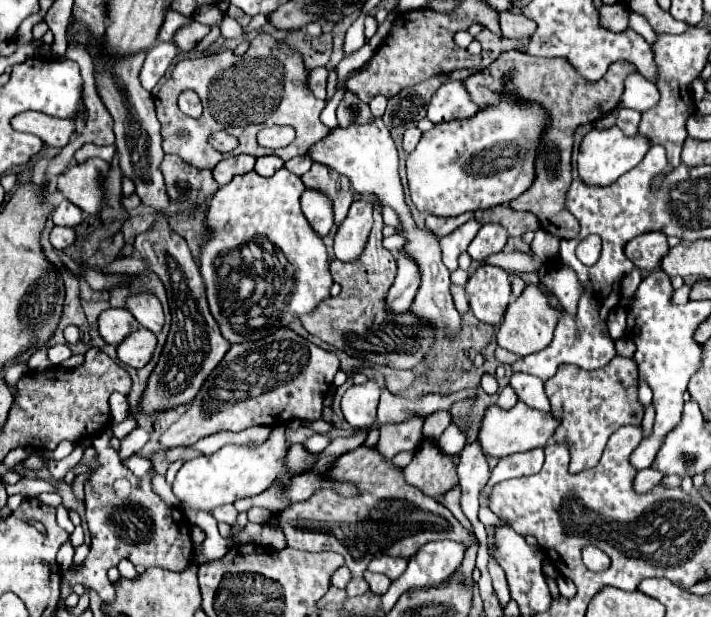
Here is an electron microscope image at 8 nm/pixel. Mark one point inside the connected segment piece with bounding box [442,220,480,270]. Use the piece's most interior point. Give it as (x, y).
(452, 246)

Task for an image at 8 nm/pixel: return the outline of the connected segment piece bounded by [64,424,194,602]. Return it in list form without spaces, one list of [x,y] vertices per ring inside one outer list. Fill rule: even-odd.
[[[111,424],[99,435],[93,437],[92,445],[98,454],[100,468],[86,482],[86,522],[92,534],[90,554],[84,560],[80,574],[66,570],[64,580],[70,580],[70,586],[84,584],[96,590],[102,598],[114,600],[114,588],[106,576],[108,568],[116,566],[122,558],[128,558],[134,566],[160,566],[174,572],[182,572],[194,554],[194,544],[190,538],[190,528],[186,522],[174,522],[174,508],[164,504],[150,486],[152,472],[144,478],[134,476],[118,458],[117,452],[111,447],[113,438]]]

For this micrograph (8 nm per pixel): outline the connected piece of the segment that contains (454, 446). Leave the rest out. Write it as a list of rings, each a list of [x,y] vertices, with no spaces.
[[[450,424],[444,434],[438,438],[438,446],[440,450],[444,450],[446,454],[460,454],[460,450],[464,448],[464,434],[460,432],[460,428],[456,424]]]

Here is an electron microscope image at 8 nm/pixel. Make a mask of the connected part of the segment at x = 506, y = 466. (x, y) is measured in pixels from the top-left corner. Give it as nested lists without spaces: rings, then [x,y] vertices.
[[[534,448],[528,452],[512,454],[498,460],[498,466],[492,470],[492,476],[480,493],[479,502],[481,506],[488,506],[488,495],[496,482],[530,476],[538,472],[544,464],[544,448]]]

